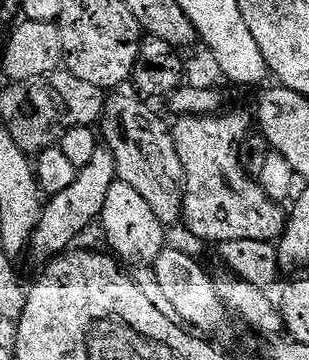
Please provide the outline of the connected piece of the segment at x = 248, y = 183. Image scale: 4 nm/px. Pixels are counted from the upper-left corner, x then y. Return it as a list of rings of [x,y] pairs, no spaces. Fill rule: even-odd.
[[[219,112],[213,116],[203,116],[201,114],[188,114],[177,119],[178,123],[173,123],[172,133],[174,136],[174,143],[176,144],[176,156],[180,156],[180,164],[182,165],[182,177],[184,179],[184,189],[182,191],[182,216],[181,221],[186,222],[186,226],[199,238],[202,242],[214,242],[213,244],[221,244],[228,240],[264,240],[265,242],[274,242],[282,237],[284,228],[286,227],[286,220],[288,217],[287,211],[283,209],[279,203],[273,202],[261,190],[257,181],[244,172],[240,166],[240,148],[241,142],[248,135],[248,128],[246,128],[246,118],[242,114],[226,114],[227,112]]]

